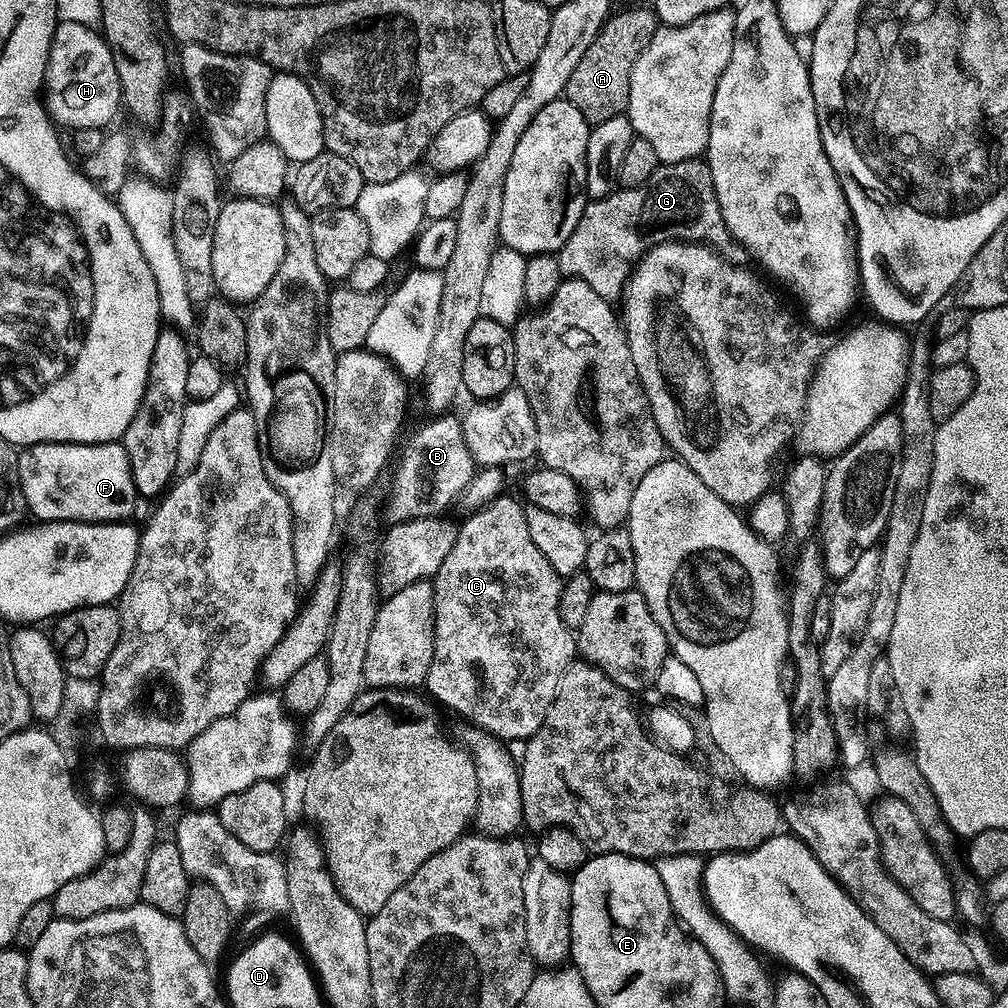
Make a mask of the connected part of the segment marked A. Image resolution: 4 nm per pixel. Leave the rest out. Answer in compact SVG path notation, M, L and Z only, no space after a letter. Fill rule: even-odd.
M651 7L628 8L625 12L616 10L604 21L590 50L582 54L582 62L574 66L574 74L570 74L570 82L566 82L564 87L564 96L582 110L582 118L586 118L589 125L627 113L632 67L642 50L646 50L657 27L656 14Z

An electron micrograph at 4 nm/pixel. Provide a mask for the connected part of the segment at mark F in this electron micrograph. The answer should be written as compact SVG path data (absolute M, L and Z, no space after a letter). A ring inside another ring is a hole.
M113 442L111 444L30 444L19 453L18 463L20 465L20 489L24 495L24 503L29 513L36 514L35 519L40 522L50 520L75 520L81 524L98 524L101 522L124 522L129 519L128 516L136 508L138 493L134 486L134 478L130 470L128 455L124 449L123 443Z

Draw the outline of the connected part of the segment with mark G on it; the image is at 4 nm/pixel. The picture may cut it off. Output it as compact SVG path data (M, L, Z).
M700 158L661 164L642 186L620 188L600 200L588 200L582 210L582 218L578 218L578 226L574 226L574 234L570 234L570 238L566 238L566 242L560 247L560 270L565 277L586 282L586 286L590 286L590 290L594 290L594 294L598 294L603 300L616 302L621 299L634 265L651 248L677 242L703 244L730 264L744 266L750 260L746 249L732 239L718 206L718 194L714 190L712 175L707 163Z

